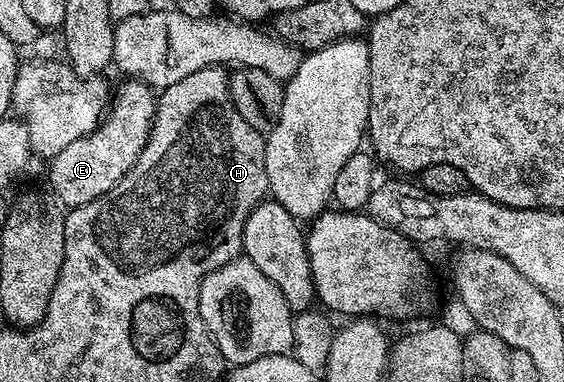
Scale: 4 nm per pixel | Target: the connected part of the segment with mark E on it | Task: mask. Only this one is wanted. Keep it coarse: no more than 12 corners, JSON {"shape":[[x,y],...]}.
{"shape":[[128,78],[97,128],[51,157],[51,195],[94,202],[146,146],[158,96]]}

